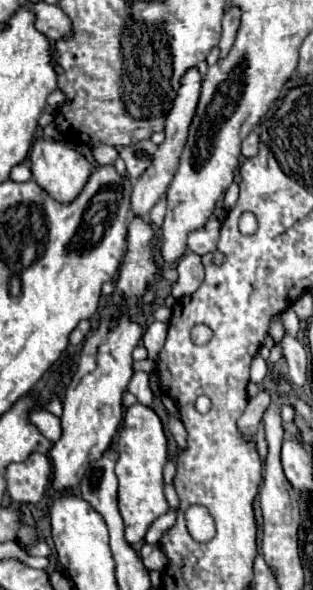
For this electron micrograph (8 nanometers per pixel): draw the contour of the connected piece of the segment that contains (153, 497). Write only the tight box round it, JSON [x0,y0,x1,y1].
[116,405,168,545]

